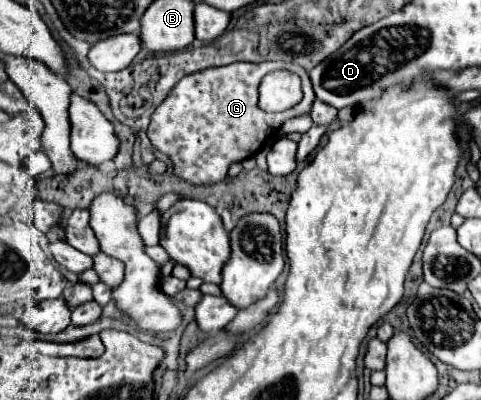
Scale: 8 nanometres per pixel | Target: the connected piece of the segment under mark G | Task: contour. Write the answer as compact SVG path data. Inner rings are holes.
M235 62L235 64L229 64L229 66L207 68L207 70L201 70L201 72L185 76L171 90L167 100L161 106L157 106L157 110L153 112L147 136L149 136L151 144L159 152L163 152L163 154L167 154L171 158L175 176L179 176L179 178L183 178L185 182L191 182L191 184L217 184L217 182L225 180L229 164L241 162L241 160L253 156L267 142L267 138L281 128L281 124L287 118L301 116L301 114L309 112L313 100L315 100L315 94L313 94L313 86L309 82L309 74L297 64L285 64L285 62L259 62L259 64ZM281 68L291 70L291 72L295 72L301 78L301 82L303 82L303 98L291 110L285 110L281 114L267 114L267 112L263 112L257 106L259 84L261 84L263 76L267 76L273 70L281 70Z

